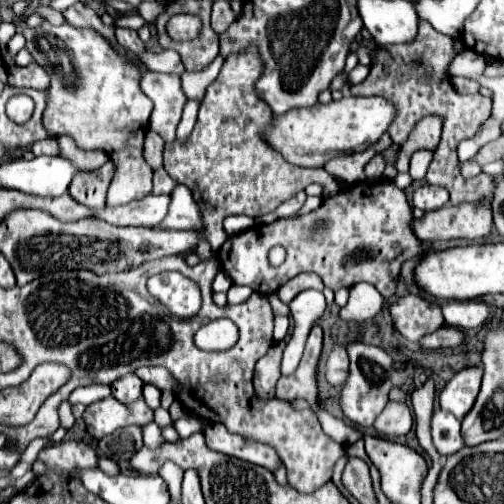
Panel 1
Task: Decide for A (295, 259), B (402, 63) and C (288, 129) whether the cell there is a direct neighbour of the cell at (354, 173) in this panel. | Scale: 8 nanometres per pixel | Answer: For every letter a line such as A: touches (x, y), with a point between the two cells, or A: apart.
A: touches (354, 183)
B: touches (390, 136)
C: touches (354, 151)

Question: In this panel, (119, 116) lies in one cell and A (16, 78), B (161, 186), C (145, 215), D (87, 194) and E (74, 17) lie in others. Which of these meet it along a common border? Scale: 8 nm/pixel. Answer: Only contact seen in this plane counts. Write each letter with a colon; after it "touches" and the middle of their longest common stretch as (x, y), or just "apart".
A: touches (47, 73)
B: touches (151, 181)
C: touches (129, 202)
D: touches (114, 171)
E: touches (90, 28)

